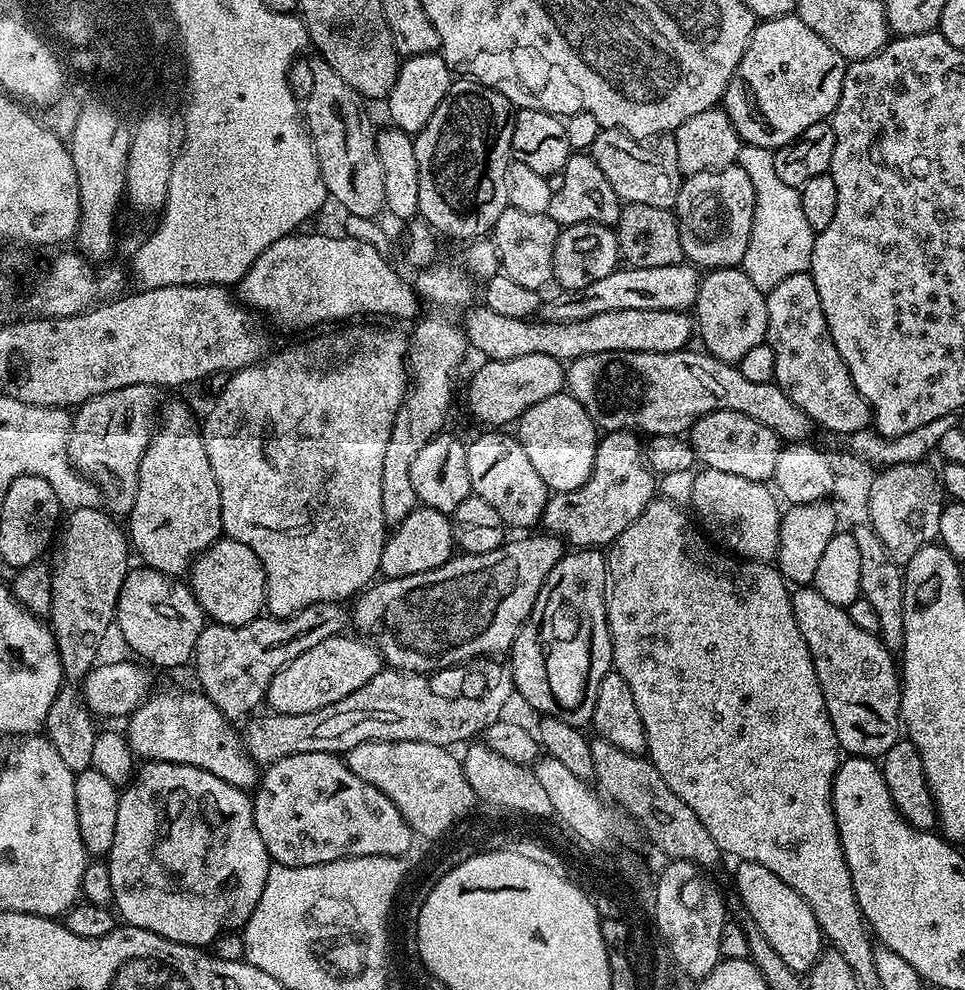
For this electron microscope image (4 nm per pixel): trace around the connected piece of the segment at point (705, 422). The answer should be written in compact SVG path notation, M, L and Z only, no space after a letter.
M712 412L696 421L690 429L690 448L703 467L726 470L738 478L768 482L775 477L782 441L774 430L762 426L754 418L737 412Z

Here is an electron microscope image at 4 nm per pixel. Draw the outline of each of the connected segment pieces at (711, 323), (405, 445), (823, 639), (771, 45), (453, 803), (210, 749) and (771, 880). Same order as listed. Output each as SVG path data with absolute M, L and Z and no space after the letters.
M743 267L713 268L703 273L694 305L698 336L704 339L707 355L725 362L739 362L768 335L768 301L765 293L750 282Z
M444 316L422 320L415 325L416 344L414 340L406 357L406 368L410 373L410 387L406 392L407 406L401 407L392 426L392 441L386 446L384 455L385 465L388 466L404 464L407 460L415 461L418 448L412 445L412 440L423 442L441 431L444 411L452 400L452 371L463 362L464 355L470 352L468 336L457 321L455 324Z
M797 587L791 598L794 618L802 638L806 638L841 749L852 758L882 758L902 736L902 676L897 665L892 665L893 653L876 632L854 626L847 611L826 602L815 587Z
M793 14L763 21L749 38L736 73L724 91L723 110L730 122L734 122L743 143L773 150L784 148L810 126L827 121L836 111L838 98L842 94L845 67L844 57L838 55L818 34L814 34L814 30L810 30L810 26L806 26L799 16Z
M375 740L374 742L362 742L362 746L354 746L346 754L346 763L358 778L370 782L370 786L377 788L390 802L400 804L404 809L404 815L408 816L412 824L424 833L437 833L445 828L449 821L455 820L464 812L465 808L478 800L475 790L464 773L463 763L451 756L449 749L443 744L431 744L430 742L390 742L389 740Z
M199 691L193 692L156 692L145 699L144 703L137 706L127 717L128 732L126 731L127 744L137 757L145 756L148 762L162 764L185 764L195 768L203 768L210 774L222 778L222 782L230 782L230 786L245 790L255 789L258 783L258 765L247 752L241 737L231 723L224 719L219 710L208 701L207 696Z
M744 862L739 867L736 872L736 892L748 911L747 919L757 924L766 942L778 950L778 958L782 958L790 970L801 974L811 972L822 951L822 933L810 906L790 886L786 886L782 878L766 870L766 866Z

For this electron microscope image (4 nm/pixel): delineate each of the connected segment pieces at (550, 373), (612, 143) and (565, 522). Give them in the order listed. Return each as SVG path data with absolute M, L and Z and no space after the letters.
M522 354L522 358L510 358L509 360L488 360L472 376L468 384L468 412L476 420L488 424L484 426L500 426L496 424L508 424L519 421L530 406L542 402L551 396L559 396L566 388L566 368L561 361L550 358L546 354Z
M605 128L597 133L597 136L592 140L591 158L598 166L598 170L602 170L602 174L606 174L606 182L610 182L610 186L614 186L614 194L618 194L621 202L675 209L676 195L680 192L682 183L675 139L656 138L651 142L641 142L637 137L630 136L618 128Z
M604 432L596 445L596 465L588 481L573 492L549 495L542 517L543 531L580 550L596 550L604 546L600 544L608 546L616 541L658 492L657 477L646 463L640 440L635 432Z

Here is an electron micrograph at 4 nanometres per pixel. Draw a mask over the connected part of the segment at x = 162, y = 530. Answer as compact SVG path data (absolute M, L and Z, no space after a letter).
M172 400L163 408L164 405L159 409L158 427L153 431L140 463L136 501L127 517L126 528L135 555L137 552L147 567L179 577L180 572L189 571L195 557L221 539L222 510L218 482L214 478L214 470L210 470L210 458L206 458L206 446L198 420L192 417L191 410L180 400Z

